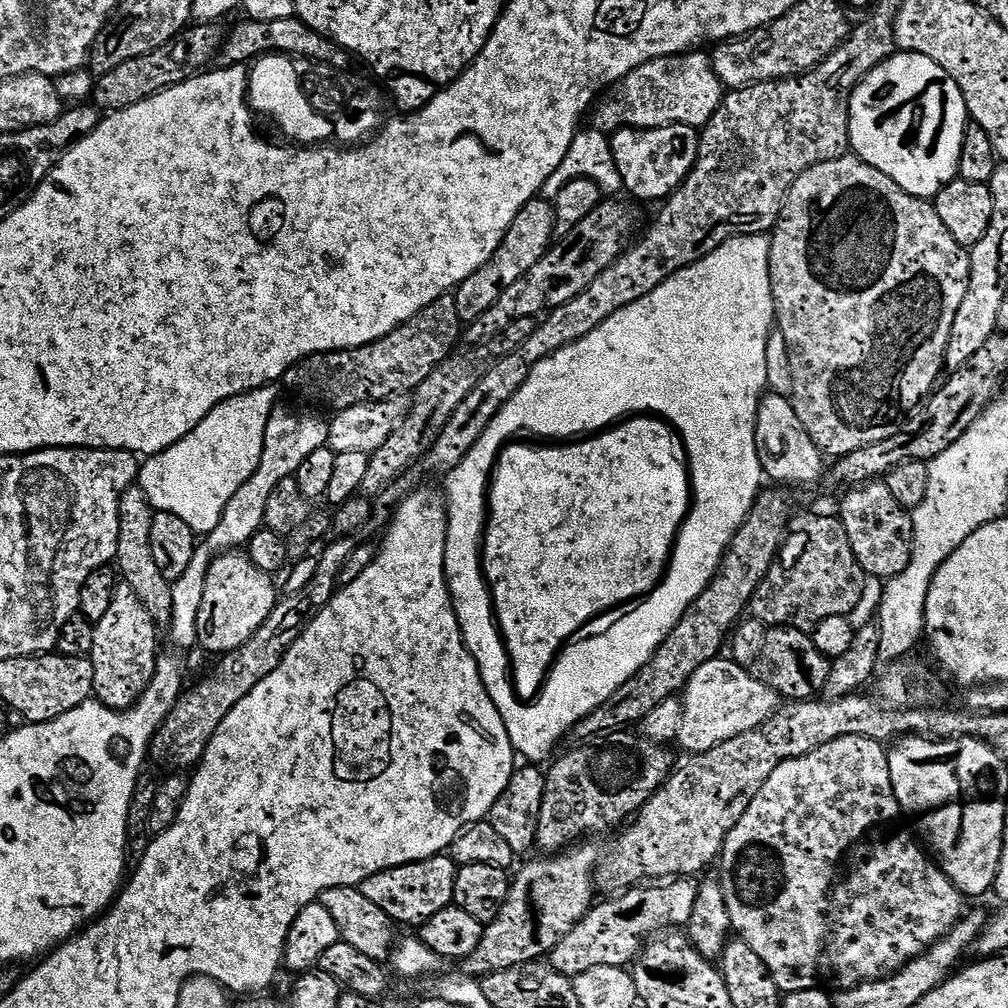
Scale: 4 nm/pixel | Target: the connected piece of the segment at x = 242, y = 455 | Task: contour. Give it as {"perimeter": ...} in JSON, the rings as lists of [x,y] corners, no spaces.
{"perimeter":[[[264,384],[240,396],[223,400],[190,434],[174,446],[149,456],[139,465],[138,487],[146,494],[156,512],[178,514],[197,534],[207,534],[218,526],[226,502],[258,470],[266,438],[266,422],[277,407],[276,384]]]}

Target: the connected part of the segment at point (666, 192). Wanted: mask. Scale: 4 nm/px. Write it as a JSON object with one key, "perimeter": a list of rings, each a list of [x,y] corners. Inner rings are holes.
{"perimeter":[[[664,124],[660,128],[626,128],[615,129],[611,133],[612,153],[614,154],[614,166],[618,166],[618,174],[624,183],[623,191],[637,196],[640,200],[663,201],[676,191],[684,179],[692,173],[692,167],[696,164],[696,155],[700,149],[700,132],[691,128],[689,124]]]}

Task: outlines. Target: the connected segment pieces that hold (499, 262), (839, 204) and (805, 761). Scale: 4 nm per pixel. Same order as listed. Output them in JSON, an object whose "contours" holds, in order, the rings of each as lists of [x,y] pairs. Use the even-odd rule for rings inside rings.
{"contours":[[[[543,198],[530,201],[520,211],[518,218],[514,218],[506,238],[500,243],[499,250],[493,254],[490,262],[486,262],[486,266],[482,266],[474,274],[470,274],[470,278],[466,278],[459,288],[455,289],[454,299],[461,321],[471,322],[489,312],[496,305],[502,293],[510,286],[514,286],[514,282],[518,282],[518,278],[525,276],[548,253],[555,236],[555,207]]],[[[854,154],[816,164],[793,182],[792,189],[784,197],[776,227],[770,232],[770,286],[776,303],[776,324],[790,350],[790,374],[794,374],[792,405],[806,434],[810,434],[812,441],[829,457],[843,458],[859,448],[889,439],[888,427],[898,423],[911,408],[919,409],[928,393],[937,387],[940,368],[945,367],[944,351],[948,349],[950,326],[954,326],[958,306],[962,306],[966,298],[971,265],[965,245],[959,244],[954,234],[946,230],[929,201],[906,194],[898,182],[882,174],[882,170],[874,170],[874,166],[862,162]]],[[[837,735],[837,740],[825,739],[822,746],[810,750],[793,760],[781,760],[772,772],[755,789],[756,797],[744,808],[737,824],[729,827],[724,846],[720,849],[718,883],[724,891],[726,910],[730,914],[731,931],[762,958],[776,987],[781,993],[807,992],[815,989],[819,980],[852,980],[848,982],[875,982],[909,964],[911,960],[927,952],[941,937],[947,936],[955,924],[962,919],[960,911],[966,903],[965,897],[946,878],[939,863],[921,845],[917,837],[904,829],[900,803],[890,782],[890,766],[885,745],[865,736]]]]}

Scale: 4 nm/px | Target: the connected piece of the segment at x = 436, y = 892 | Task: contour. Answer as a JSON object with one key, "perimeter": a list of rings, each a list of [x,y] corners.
{"perimeter":[[[448,854],[431,856],[429,860],[416,860],[397,868],[387,868],[359,884],[359,890],[374,902],[397,925],[413,924],[419,926],[440,910],[454,904],[454,882],[457,863]]]}

